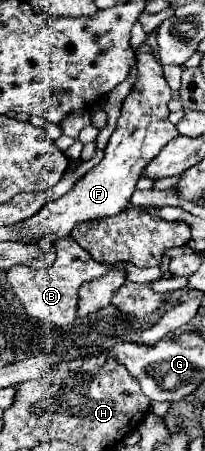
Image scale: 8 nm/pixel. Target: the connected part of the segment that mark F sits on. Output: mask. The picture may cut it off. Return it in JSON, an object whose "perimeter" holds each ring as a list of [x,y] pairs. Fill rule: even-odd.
{"perimeter":[[[146,44],[140,46],[136,56],[138,56],[138,78],[132,86],[132,92],[122,104],[118,126],[114,130],[114,136],[110,136],[102,162],[88,174],[84,174],[84,178],[78,180],[76,186],[66,196],[50,200],[36,216],[18,224],[18,228],[24,232],[20,238],[22,242],[36,242],[44,236],[48,236],[50,240],[66,238],[72,232],[72,228],[84,220],[116,216],[128,204],[132,192],[136,190],[140,172],[146,168],[146,164],[162,150],[164,144],[168,144],[174,136],[180,136],[176,126],[168,120],[170,86],[162,76],[162,66],[152,56],[152,50]]]}

